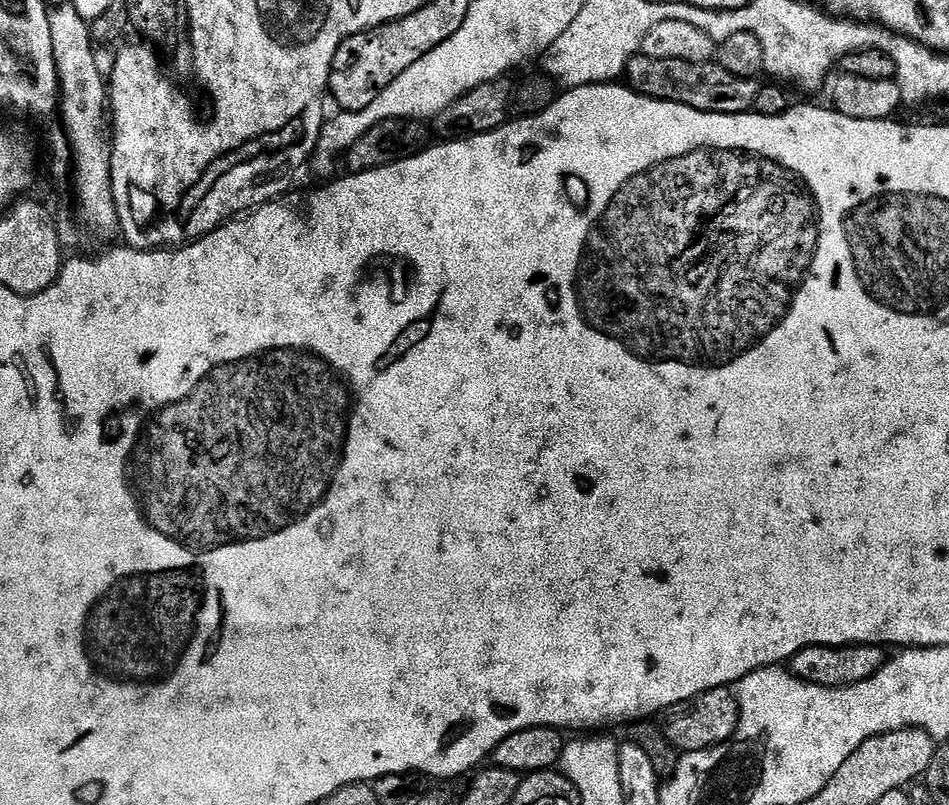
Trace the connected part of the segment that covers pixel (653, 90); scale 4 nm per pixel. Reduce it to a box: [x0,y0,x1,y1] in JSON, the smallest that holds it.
[626,54,761,116]

